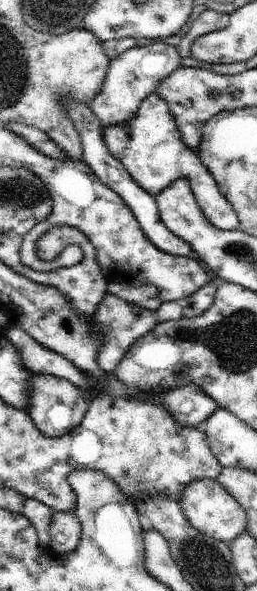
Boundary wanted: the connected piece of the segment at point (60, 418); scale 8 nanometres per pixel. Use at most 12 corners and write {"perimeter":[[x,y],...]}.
{"perimeter":[[30,375],[27,412],[42,435],[80,425],[91,402],[70,380]]}

